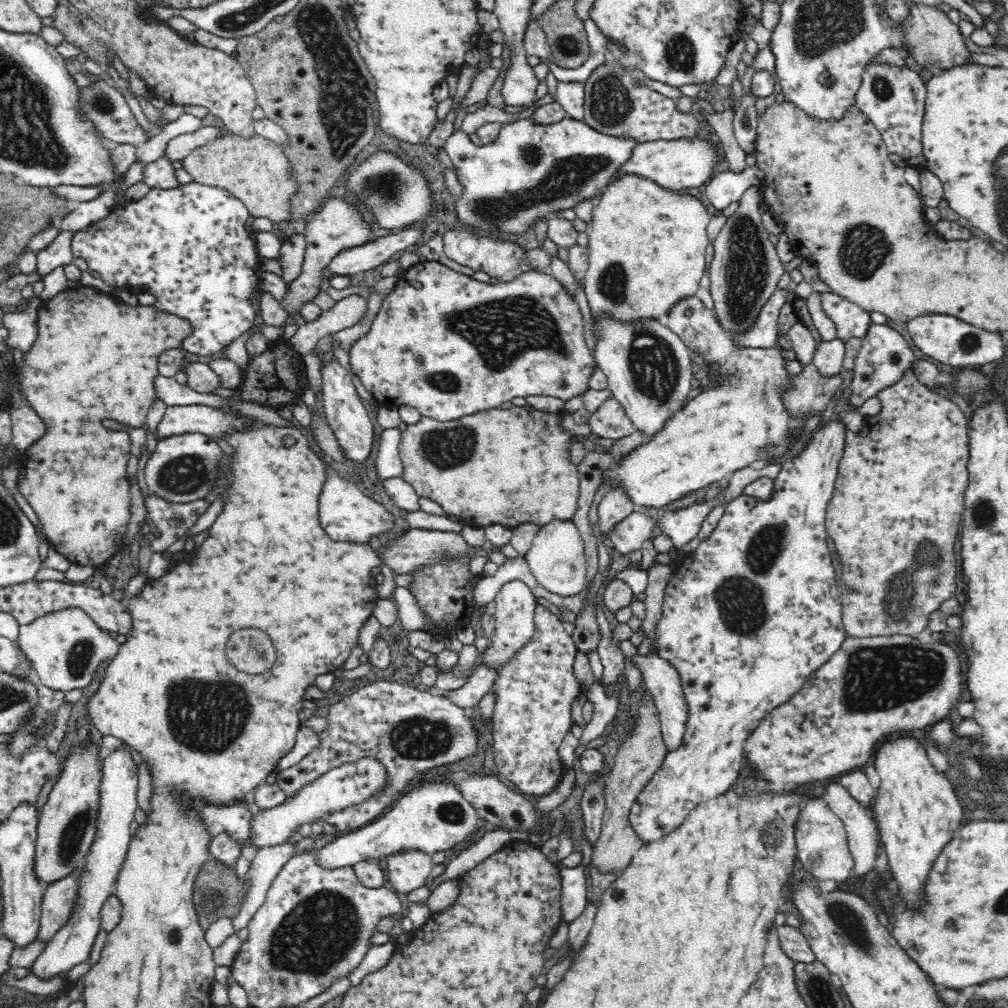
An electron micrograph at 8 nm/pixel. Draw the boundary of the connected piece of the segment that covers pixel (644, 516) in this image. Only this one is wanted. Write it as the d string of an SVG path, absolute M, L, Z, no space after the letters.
M641 509L631 512L626 518L616 521L607 532L612 548L618 554L630 554L642 550L646 540L653 540L658 534L653 518Z

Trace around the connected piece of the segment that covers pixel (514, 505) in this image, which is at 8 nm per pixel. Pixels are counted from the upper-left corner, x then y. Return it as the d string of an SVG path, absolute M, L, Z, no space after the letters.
M526 403L524 406L515 406L512 405L508 410L500 410L500 408L491 408L490 410L482 411L474 414L474 416L465 416L462 420L450 420L448 422L442 422L438 420L433 420L427 418L425 416L421 416L420 420L418 420L417 424L410 424L404 428L404 432L401 432L401 442L399 446L400 456L402 457L402 461L404 461L404 467L406 467L406 474L404 474L404 480L411 484L414 487L414 490L420 494L421 497L428 497L432 500L438 502L440 506L444 509L446 515L454 515L460 517L466 525L468 526L476 526L476 527L489 527L492 524L498 524L499 526L504 526L508 529L518 528L520 524L535 524L536 526L546 526L546 524L552 522L552 520L570 520L576 516L576 510L578 510L578 496L580 494L580 484L582 480L582 475L580 475L579 465L574 465L570 458L572 458L572 446L574 446L575 436L572 436L564 426L562 426L562 422L564 422L565 411L562 409L548 409L542 410L534 408L530 406L530 404Z

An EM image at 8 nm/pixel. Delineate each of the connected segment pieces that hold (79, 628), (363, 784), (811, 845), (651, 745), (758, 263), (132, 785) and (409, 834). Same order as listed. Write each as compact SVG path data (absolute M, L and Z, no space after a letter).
M76 608L42 616L30 624L19 625L17 641L20 653L29 661L31 671L35 673L34 680L37 685L64 693L86 688L101 660L113 659L119 647L108 631L96 628L94 623Z
M364 757L353 763L332 768L294 792L278 806L253 809L249 816L248 845L254 850L277 848L293 840L299 840L300 828L326 823L334 814L358 808L384 797L393 788L393 774L381 760Z
M816 798L806 804L796 828L798 859L802 868L814 880L848 880L853 868L853 856L847 845L847 836L842 821L832 812L824 799Z
M648 694L648 698L642 700L642 720L638 726L638 732L626 740L622 744L622 748L618 749L618 754L615 758L615 766L612 769L613 778L609 783L609 790L607 791L607 807L606 812L601 820L602 828L598 838L591 844L591 850L587 852L588 862L586 872L592 870L594 874L600 876L610 876L610 874L618 874L634 856L635 852L644 844L634 835L634 831L630 827L627 818L630 806L634 802L634 798L640 794L640 790L646 787L654 772L660 768L662 759L666 756L662 746L662 739L660 734L660 722L657 722L658 716L653 712L653 704L649 698L652 697Z
M760 187L750 188L740 203L728 212L726 225L712 242L714 255L707 266L716 321L720 329L733 339L744 337L755 330L763 308L777 292L785 271L776 245L770 241L770 233L758 213L762 196Z
M122 744L123 749L107 752L105 756L105 780L103 781L101 792L101 814L98 816L97 836L90 849L89 854L83 861L84 878L82 878L82 888L80 888L79 906L75 916L70 918L70 922L66 924L62 930L58 931L49 941L46 948L40 956L34 961L30 967L30 972L36 980L40 982L50 982L70 970L74 970L78 965L87 962L92 952L98 929L101 927L101 909L111 894L115 894L115 882L125 861L127 850L129 848L132 832L130 822L134 820L135 810L137 806L137 790L138 790L138 774L130 755L130 748Z
M438 783L422 784L412 792L400 798L396 804L376 820L362 826L354 833L339 836L327 846L318 848L320 861L328 867L352 865L369 858L392 858L400 854L421 852L434 856L436 852L452 850L456 844L467 840L478 828L479 814L462 799L458 792L448 785Z

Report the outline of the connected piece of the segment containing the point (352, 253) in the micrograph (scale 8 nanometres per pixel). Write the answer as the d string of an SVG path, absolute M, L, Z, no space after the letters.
M406 228L398 233L370 239L362 244L341 250L328 268L338 275L351 276L366 272L386 263L396 252L413 249L420 240L418 228Z

